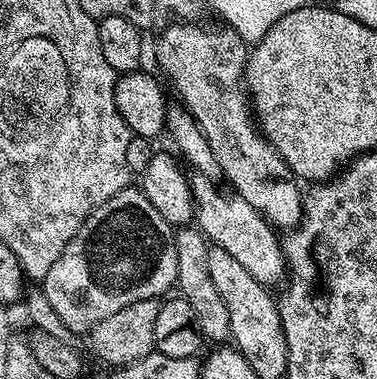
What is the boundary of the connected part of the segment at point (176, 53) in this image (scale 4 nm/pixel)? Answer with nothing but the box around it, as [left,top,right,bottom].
[155,23,304,228]

